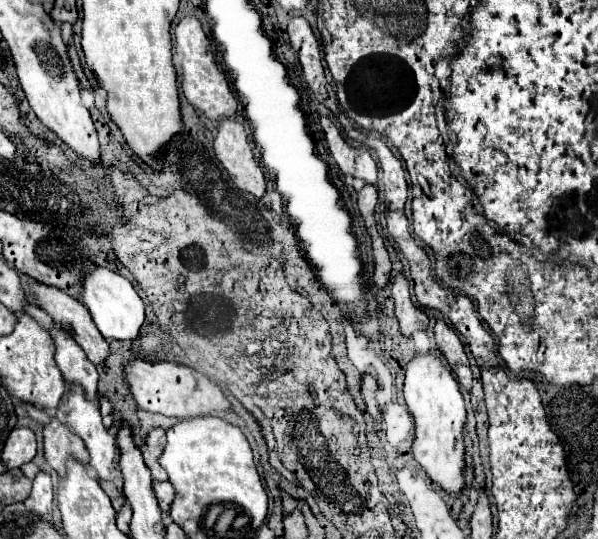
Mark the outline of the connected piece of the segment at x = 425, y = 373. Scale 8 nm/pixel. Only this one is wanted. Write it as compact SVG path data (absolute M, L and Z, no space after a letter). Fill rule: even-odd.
M439 351L417 353L405 371L405 403L415 419L415 441L413 453L425 473L437 481L447 493L457 495L463 487L463 425L465 425L465 403L457 381L453 379L443 355Z

